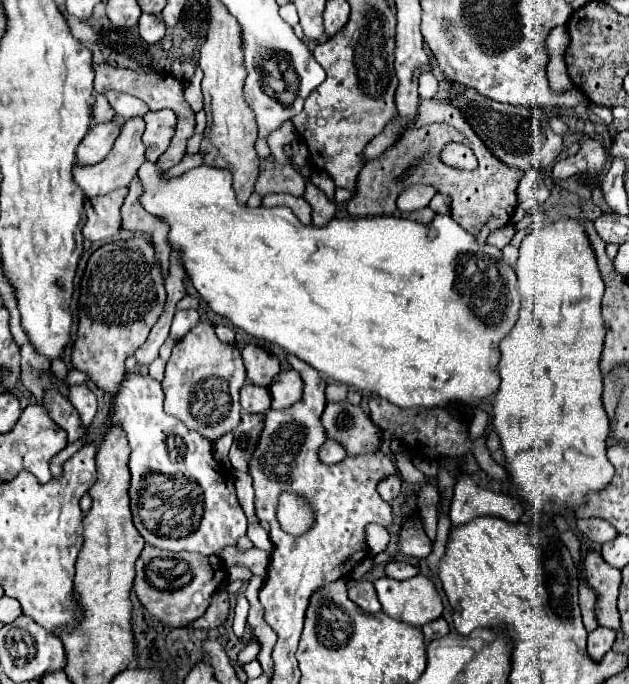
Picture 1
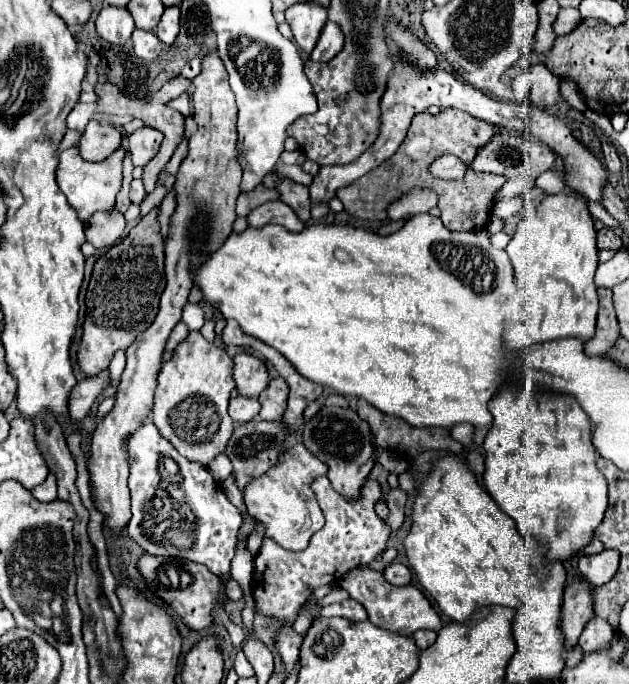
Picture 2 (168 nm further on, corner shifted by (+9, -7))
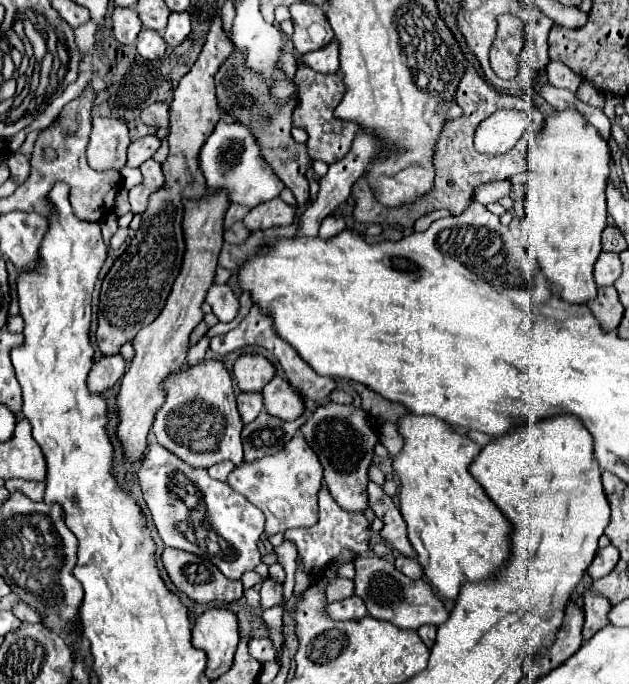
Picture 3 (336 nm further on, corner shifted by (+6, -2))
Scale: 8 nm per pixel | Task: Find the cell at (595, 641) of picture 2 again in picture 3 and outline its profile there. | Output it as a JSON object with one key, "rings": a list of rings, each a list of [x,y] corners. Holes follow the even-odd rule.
{"rings":[[[585,591],[583,593],[583,613],[585,613],[585,625],[583,625],[583,639],[591,639],[601,627],[609,625],[607,613],[611,609],[611,603],[595,593],[595,591]]]}

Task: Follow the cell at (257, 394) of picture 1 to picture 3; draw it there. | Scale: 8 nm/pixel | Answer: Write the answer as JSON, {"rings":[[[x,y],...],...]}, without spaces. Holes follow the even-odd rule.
{"rings":[[[241,393],[237,397],[237,409],[239,409],[243,423],[251,423],[263,409],[263,395],[261,393]]]}

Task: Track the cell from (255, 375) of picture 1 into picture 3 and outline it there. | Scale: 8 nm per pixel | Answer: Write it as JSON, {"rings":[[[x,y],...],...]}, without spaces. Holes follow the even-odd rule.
{"rings":[[[245,353],[235,361],[233,373],[241,391],[261,391],[275,377],[275,367],[259,353]]]}

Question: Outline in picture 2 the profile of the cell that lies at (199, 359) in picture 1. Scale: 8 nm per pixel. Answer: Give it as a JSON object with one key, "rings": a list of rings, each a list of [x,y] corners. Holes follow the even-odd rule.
{"rings":[[[192,330],[158,374],[152,408],[154,424],[184,458],[208,464],[216,454],[224,452],[234,430],[228,416],[232,388],[232,358],[228,352],[222,346],[206,342],[198,330]]]}

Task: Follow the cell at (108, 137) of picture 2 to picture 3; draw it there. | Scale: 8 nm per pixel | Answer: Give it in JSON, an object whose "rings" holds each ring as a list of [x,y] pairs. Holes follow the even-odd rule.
{"rings":[[[93,119],[91,141],[87,145],[87,163],[97,171],[121,171],[125,167],[125,153],[129,147],[127,125],[117,119]]]}

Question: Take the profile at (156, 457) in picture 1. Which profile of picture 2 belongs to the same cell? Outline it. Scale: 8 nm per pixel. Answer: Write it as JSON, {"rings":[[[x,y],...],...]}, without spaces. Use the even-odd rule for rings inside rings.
{"rings":[[[150,416],[138,430],[128,434],[126,452],[132,496],[128,536],[148,554],[186,558],[208,566],[216,576],[230,574],[242,516],[226,498],[224,488],[212,478],[208,468],[180,456],[178,450],[160,436]]]}

